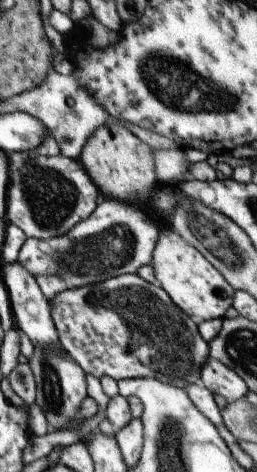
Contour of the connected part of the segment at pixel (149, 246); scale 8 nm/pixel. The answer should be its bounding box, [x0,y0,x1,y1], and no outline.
[17,198,160,289]

